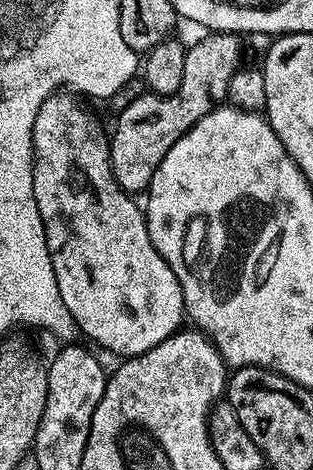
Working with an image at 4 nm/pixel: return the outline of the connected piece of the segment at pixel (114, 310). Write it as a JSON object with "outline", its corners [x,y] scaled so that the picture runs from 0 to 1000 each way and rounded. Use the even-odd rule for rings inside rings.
{"outline":[[[179,194],[144,211],[121,236],[121,253],[109,253],[109,279],[102,281],[102,370],[109,372],[109,423],[121,432],[121,457],[134,457],[134,474],[147,491],[147,526],[160,534],[160,560],[173,568],[173,594],[185,594],[185,628],[198,628],[198,645],[211,645],[211,662],[243,683],[243,698],[268,709],[294,726],[310,726],[332,743],[374,751],[374,762],[406,764],[438,760],[479,738],[518,730],[553,709],[578,698],[575,681],[591,681],[588,638],[581,636],[581,611],[569,602],[569,585],[543,577],[530,551],[505,543],[492,517],[479,517],[479,491],[473,466],[457,443],[431,436],[425,421],[383,400],[364,381],[364,364],[351,347],[351,291],[319,268],[319,257],[294,240],[278,240],[256,226],[259,209],[230,194]]]}

